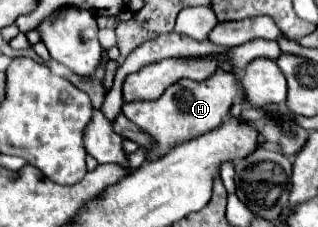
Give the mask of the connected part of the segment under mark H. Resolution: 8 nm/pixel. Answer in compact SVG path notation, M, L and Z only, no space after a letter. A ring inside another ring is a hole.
M216 68L216 72L202 82L194 82L188 78L174 82L164 90L164 94L158 100L124 104L122 114L130 122L138 124L156 142L158 152L148 152L146 160L156 160L158 156L164 156L170 148L182 142L188 142L196 136L202 136L210 130L216 130L228 116L230 106L234 104L234 98L240 94L236 80L238 80L238 74L234 70Z

